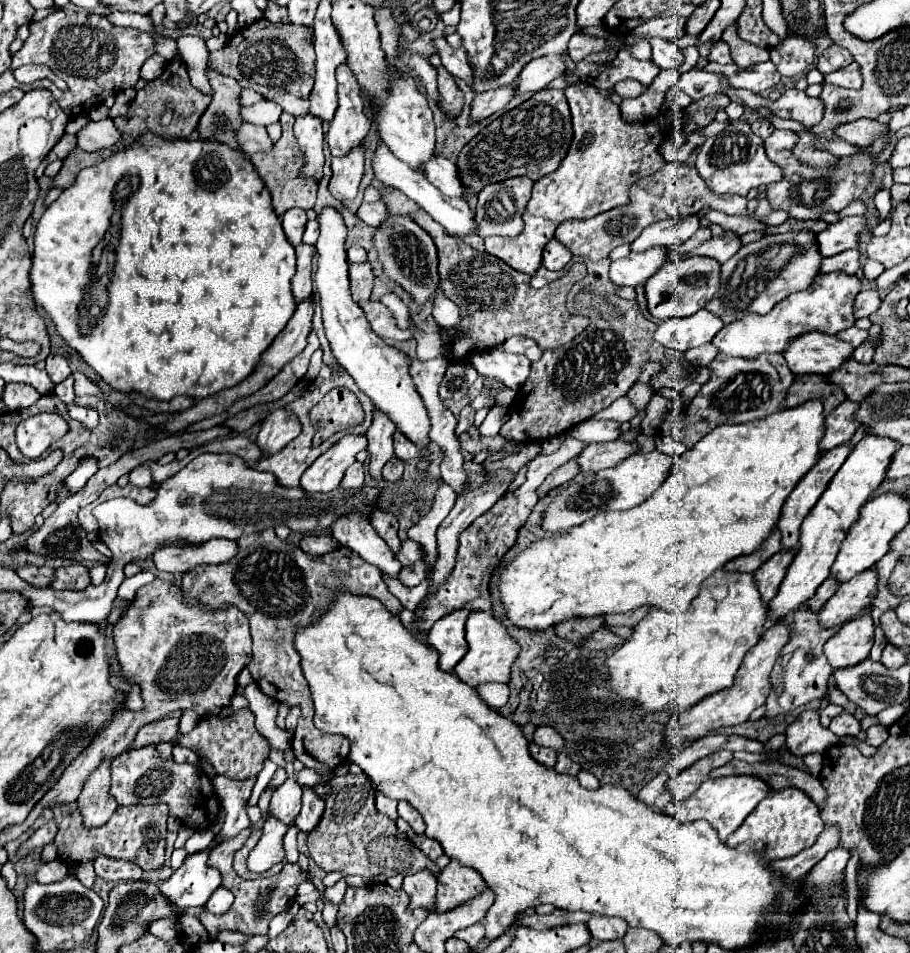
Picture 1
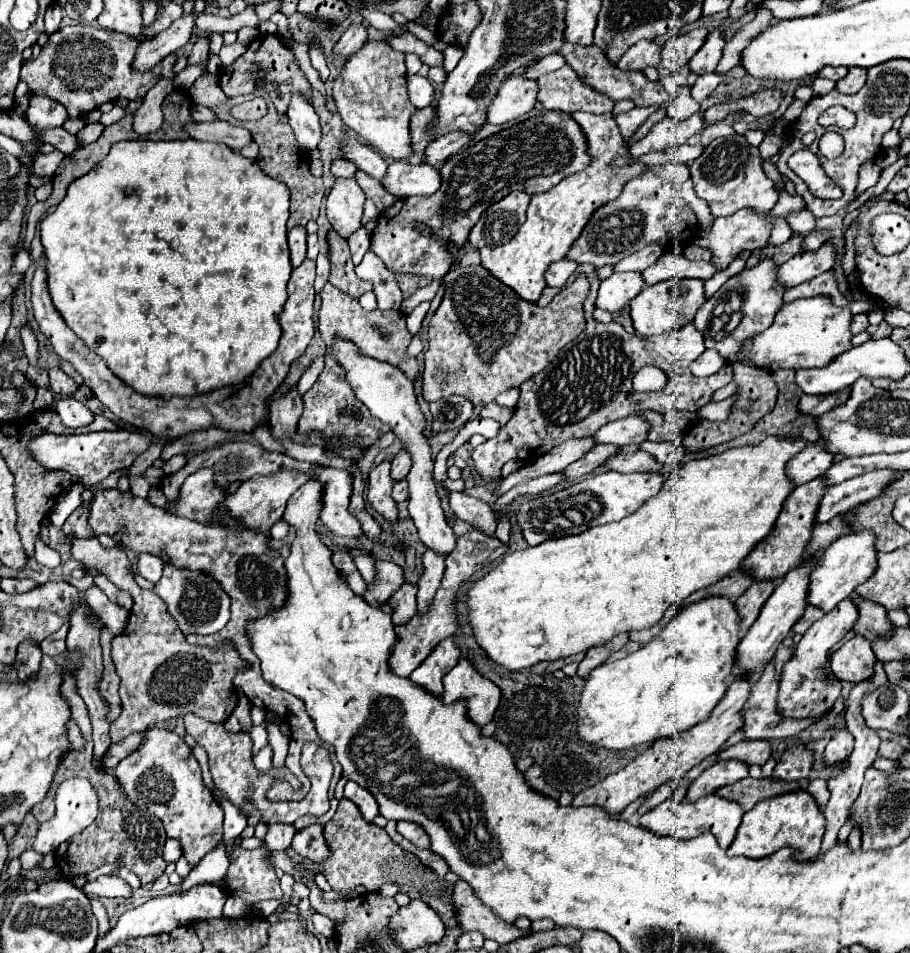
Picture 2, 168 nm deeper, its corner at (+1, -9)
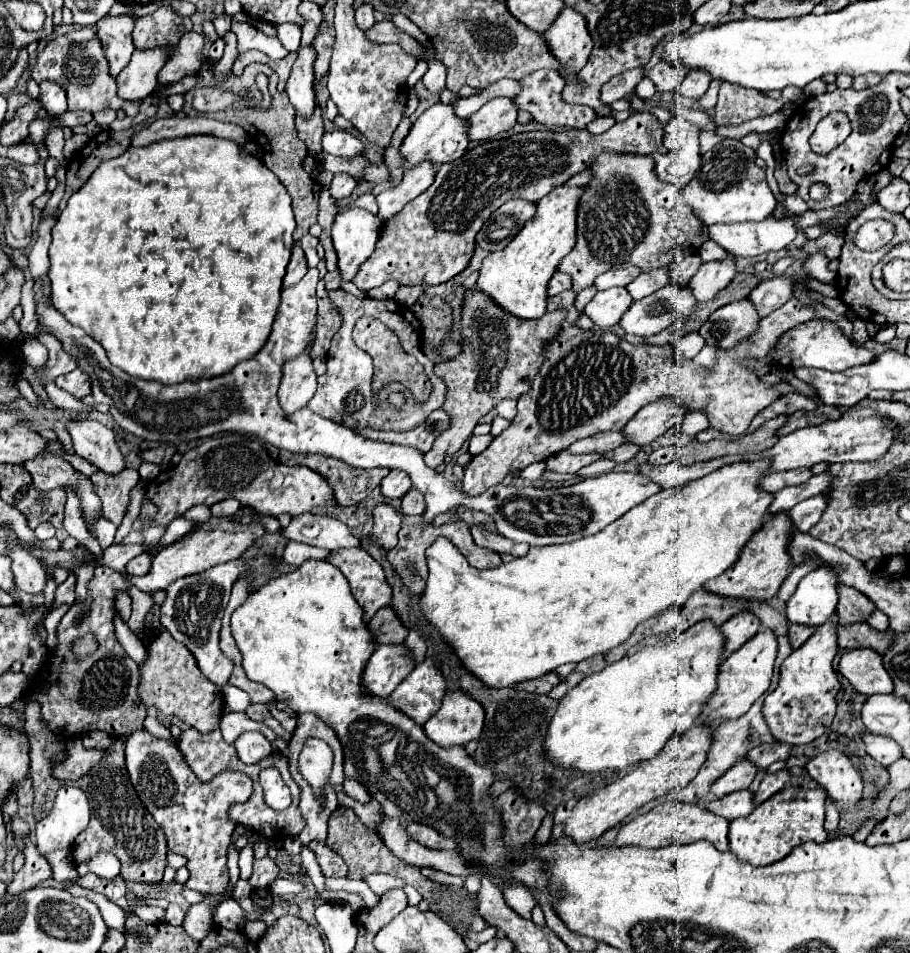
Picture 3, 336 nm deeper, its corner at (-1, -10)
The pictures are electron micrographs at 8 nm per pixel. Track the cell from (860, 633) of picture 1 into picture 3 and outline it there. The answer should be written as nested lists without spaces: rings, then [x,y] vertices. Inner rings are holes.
[[[871,648],[845,652],[839,660],[839,674],[847,678],[859,694],[873,696],[893,692],[893,682],[883,666],[883,658]]]

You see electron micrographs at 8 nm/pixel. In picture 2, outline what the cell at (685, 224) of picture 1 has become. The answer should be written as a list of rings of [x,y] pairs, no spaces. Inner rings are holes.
[[[647,245],[645,249],[621,259],[615,265],[615,271],[643,271],[649,265],[653,265],[657,261],[657,257],[661,257],[661,253],[665,251],[665,245]]]

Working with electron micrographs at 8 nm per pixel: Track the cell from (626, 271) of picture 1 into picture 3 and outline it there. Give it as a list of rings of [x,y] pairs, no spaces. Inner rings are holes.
[[[609,288],[597,292],[583,312],[591,318],[591,322],[597,328],[611,328],[621,320],[621,316],[627,312],[631,302],[633,298],[625,288]]]

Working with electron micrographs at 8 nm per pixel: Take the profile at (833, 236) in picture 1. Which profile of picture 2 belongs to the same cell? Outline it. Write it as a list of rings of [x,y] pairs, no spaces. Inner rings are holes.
[[[823,243],[817,251],[803,251],[791,257],[787,263],[779,267],[777,279],[785,281],[785,285],[795,287],[803,281],[817,277],[819,273],[829,271],[837,261],[837,249],[833,243]]]

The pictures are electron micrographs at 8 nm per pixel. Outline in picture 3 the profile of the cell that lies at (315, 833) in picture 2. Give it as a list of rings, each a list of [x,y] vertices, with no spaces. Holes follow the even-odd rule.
[[[311,842],[309,848],[317,854],[317,860],[323,868],[323,876],[333,878],[345,878],[347,876],[347,864],[339,854],[335,854],[325,842]]]

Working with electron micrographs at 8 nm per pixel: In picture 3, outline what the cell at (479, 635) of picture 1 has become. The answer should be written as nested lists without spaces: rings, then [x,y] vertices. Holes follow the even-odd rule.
[[[457,690],[443,698],[439,712],[425,722],[423,730],[429,740],[443,748],[465,746],[467,742],[479,738],[483,720],[485,714],[481,704]]]

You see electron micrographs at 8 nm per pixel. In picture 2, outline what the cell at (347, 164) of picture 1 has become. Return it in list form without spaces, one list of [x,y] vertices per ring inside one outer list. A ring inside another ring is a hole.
[[[353,177],[335,179],[335,185],[327,197],[327,219],[341,237],[347,239],[361,227],[363,201],[365,193],[361,193],[361,187],[353,181]]]

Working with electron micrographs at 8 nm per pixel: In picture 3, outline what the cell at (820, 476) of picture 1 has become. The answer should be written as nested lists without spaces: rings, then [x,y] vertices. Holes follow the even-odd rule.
[[[785,512],[769,518],[761,530],[757,530],[757,534],[751,536],[751,542],[747,542],[747,546],[743,546],[739,562],[735,562],[735,566],[731,566],[731,570],[725,570],[723,574],[719,574],[719,578],[713,578],[711,582],[707,582],[705,590],[723,598],[737,598],[737,600],[769,600],[777,594],[779,586],[783,584],[783,580],[787,578],[787,574],[791,572],[791,560],[787,554],[787,544],[791,540],[791,522],[785,516]]]

